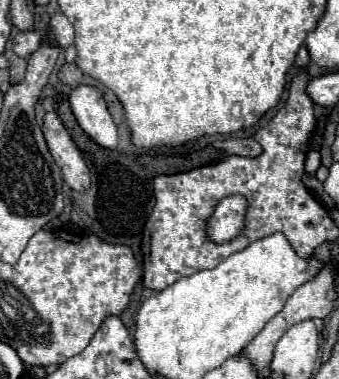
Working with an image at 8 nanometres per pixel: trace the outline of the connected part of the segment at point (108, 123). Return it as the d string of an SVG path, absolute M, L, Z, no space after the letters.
M77 85L69 91L69 105L81 129L101 147L117 147L117 127L107 109L103 91L93 85Z

